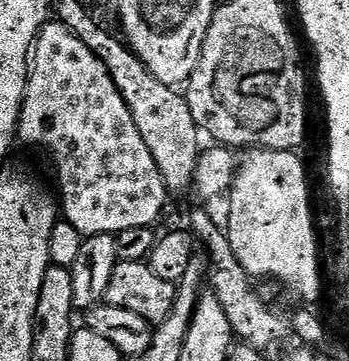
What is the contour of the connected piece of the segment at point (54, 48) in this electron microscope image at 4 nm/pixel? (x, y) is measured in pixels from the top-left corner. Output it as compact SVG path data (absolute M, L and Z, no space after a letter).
M47 22L34 42L16 136L21 143L23 140L26 144L35 144L50 155L58 175L61 215L80 230L83 238L114 236L124 230L157 225L166 208L168 193L148 146L144 146L144 138L140 138L140 130L136 130L136 122L132 122L132 110L120 98L108 66L76 34L57 22Z

